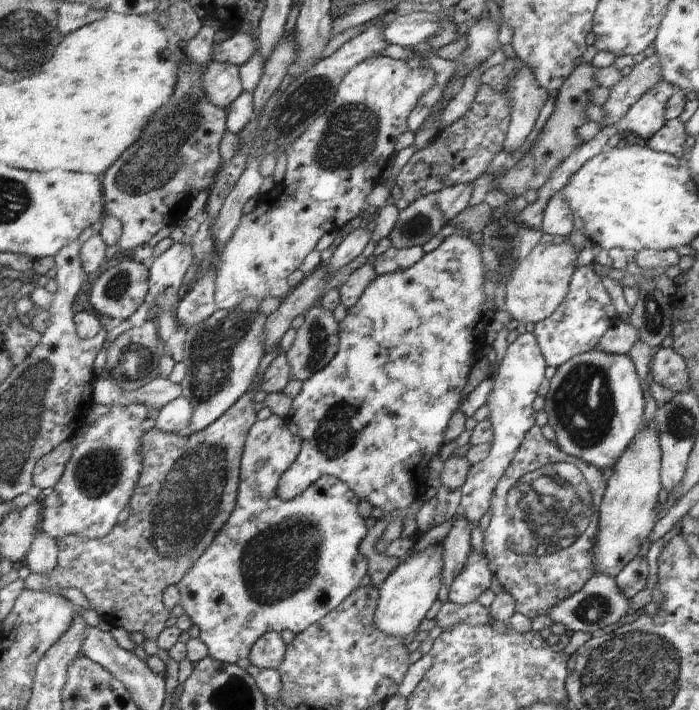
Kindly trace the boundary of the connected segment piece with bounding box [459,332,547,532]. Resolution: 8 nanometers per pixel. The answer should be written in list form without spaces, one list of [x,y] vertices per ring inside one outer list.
[[[525,332],[525,334],[519,334],[515,338],[515,342],[511,342],[507,346],[507,352],[505,352],[499,368],[493,372],[493,388],[491,388],[487,402],[485,402],[485,406],[489,408],[487,418],[493,428],[491,452],[485,460],[481,460],[469,468],[467,478],[459,490],[461,492],[459,506],[463,510],[467,524],[469,524],[469,532],[475,528],[475,524],[479,524],[481,516],[489,510],[491,496],[493,496],[493,490],[495,490],[499,478],[503,476],[509,462],[513,460],[513,454],[517,452],[525,432],[531,426],[535,426],[535,412],[533,412],[531,404],[537,398],[537,390],[539,390],[541,382],[545,380],[545,370],[547,370],[547,366],[541,358],[535,336]]]

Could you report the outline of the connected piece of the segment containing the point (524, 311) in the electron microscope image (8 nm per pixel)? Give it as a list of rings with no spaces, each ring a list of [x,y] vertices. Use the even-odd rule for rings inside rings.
[[[569,240],[551,242],[551,244],[535,244],[531,252],[517,262],[517,268],[511,272],[509,282],[505,284],[505,308],[503,314],[511,316],[521,324],[537,324],[551,316],[555,308],[563,302],[567,294],[569,278],[575,270],[579,270],[579,250],[571,246]]]

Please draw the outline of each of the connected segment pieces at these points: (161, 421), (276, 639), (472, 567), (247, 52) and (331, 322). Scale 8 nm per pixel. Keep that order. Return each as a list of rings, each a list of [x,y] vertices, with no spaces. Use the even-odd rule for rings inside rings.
[[[177,398],[175,402],[163,406],[157,416],[157,430],[167,434],[179,434],[183,436],[191,424],[193,406],[187,398]]]
[[[267,632],[263,640],[255,642],[255,648],[251,650],[251,662],[265,670],[279,670],[289,644],[283,642],[279,632]]]
[[[469,548],[469,554],[461,566],[461,572],[449,584],[447,600],[451,604],[467,606],[467,602],[477,602],[477,598],[491,586],[491,566],[483,552]]]
[[[235,32],[225,42],[215,46],[213,62],[245,66],[257,54],[257,40],[251,34]]]
[[[317,306],[317,308],[311,308],[311,312],[305,316],[305,322],[303,326],[297,330],[297,338],[295,338],[295,344],[289,348],[287,352],[287,360],[291,364],[291,376],[293,380],[299,380],[299,382],[307,382],[311,380],[311,376],[315,376],[317,372],[325,370],[337,356],[339,352],[339,344],[341,344],[341,338],[339,338],[339,326],[341,322],[335,320],[333,312]]]

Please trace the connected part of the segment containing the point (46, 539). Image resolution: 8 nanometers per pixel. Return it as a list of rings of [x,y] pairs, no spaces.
[[[39,530],[35,536],[35,544],[31,544],[31,552],[27,552],[27,560],[23,562],[35,574],[51,574],[59,562],[59,542],[51,538],[47,532]]]

